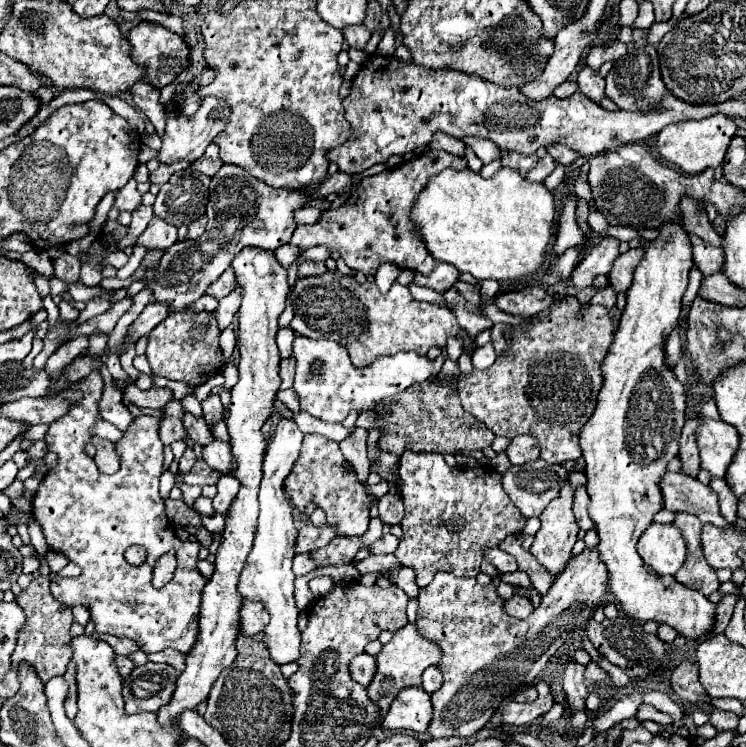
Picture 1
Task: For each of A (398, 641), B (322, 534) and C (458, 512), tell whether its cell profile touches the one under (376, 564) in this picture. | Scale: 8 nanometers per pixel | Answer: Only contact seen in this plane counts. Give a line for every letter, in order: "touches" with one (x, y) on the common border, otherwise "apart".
A: apart
B: apart
C: touches (399, 560)

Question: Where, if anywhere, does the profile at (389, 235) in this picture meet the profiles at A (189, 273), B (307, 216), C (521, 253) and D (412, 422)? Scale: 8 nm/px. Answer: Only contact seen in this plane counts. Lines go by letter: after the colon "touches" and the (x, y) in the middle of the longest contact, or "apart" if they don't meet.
A: touches (292, 233)
B: touches (310, 224)
C: touches (415, 202)
D: apart

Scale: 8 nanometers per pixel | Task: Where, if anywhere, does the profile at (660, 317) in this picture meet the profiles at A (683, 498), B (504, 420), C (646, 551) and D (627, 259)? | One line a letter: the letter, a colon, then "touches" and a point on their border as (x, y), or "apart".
A: touches (662, 488)
B: touches (596, 397)
C: touches (643, 559)
D: touches (635, 270)

